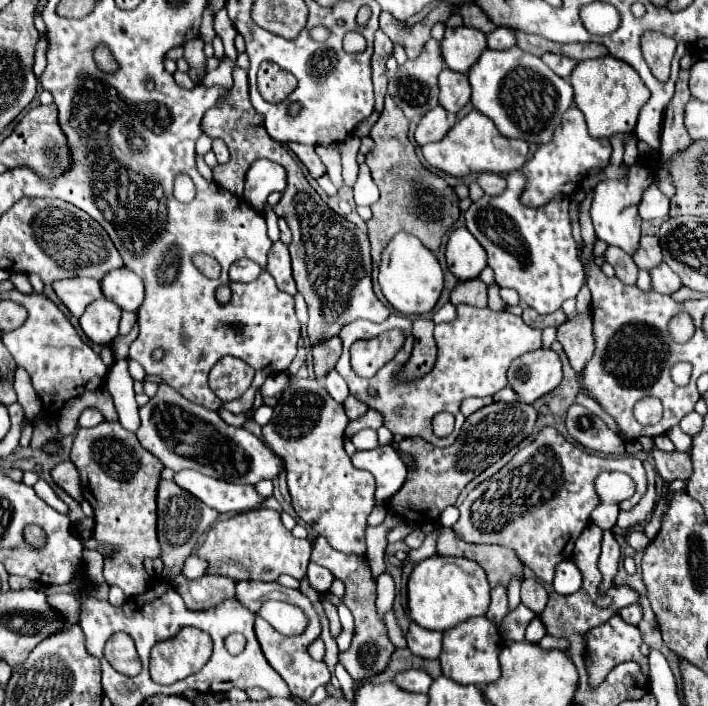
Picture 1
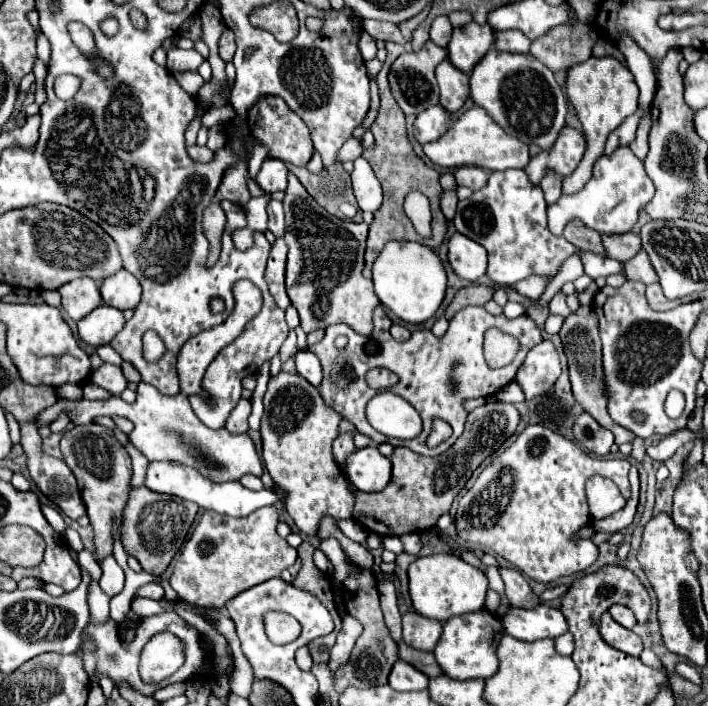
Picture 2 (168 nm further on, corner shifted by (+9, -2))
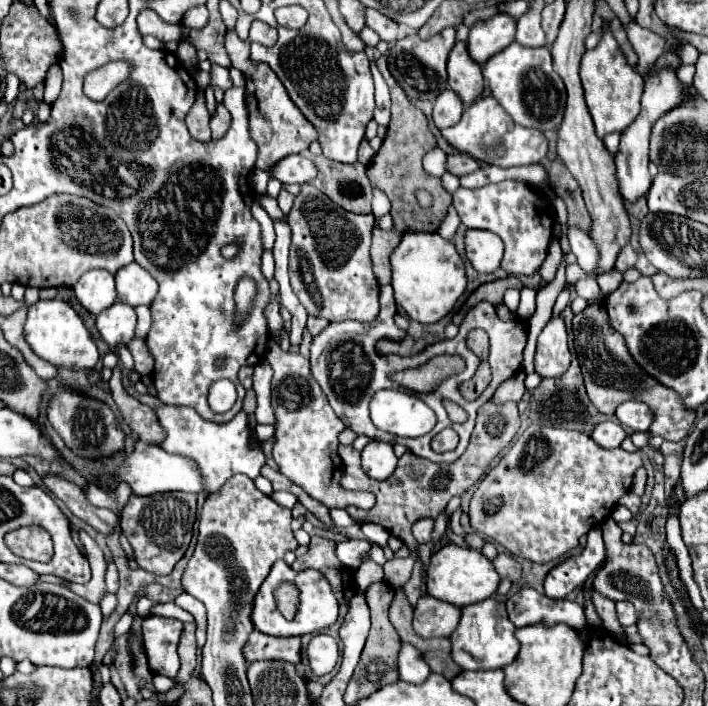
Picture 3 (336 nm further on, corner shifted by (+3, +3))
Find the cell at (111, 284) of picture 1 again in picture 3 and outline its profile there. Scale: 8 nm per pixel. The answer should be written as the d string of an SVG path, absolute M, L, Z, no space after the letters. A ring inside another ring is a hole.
M132 262L116 272L116 290L120 302L136 308L140 304L152 304L158 292L158 282L140 264Z

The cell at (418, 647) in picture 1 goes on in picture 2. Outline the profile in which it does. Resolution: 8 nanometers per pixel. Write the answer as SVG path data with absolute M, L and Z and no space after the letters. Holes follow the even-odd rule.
M408 611L406 615L402 615L402 631L402 639L406 645L420 651L432 651L442 635L442 623Z

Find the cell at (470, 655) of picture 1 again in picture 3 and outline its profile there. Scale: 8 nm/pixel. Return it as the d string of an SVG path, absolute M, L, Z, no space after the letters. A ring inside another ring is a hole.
M494 598L470 604L462 608L462 620L452 634L452 658L462 670L496 670L516 660L520 644L514 636L514 624L510 624L506 606Z

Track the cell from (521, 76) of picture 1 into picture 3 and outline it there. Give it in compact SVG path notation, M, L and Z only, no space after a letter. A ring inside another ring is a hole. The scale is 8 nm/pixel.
M512 42L484 64L482 74L492 90L492 96L516 124L536 130L556 130L562 124L566 88L562 78L552 68L552 56L548 48L526 48L518 42Z

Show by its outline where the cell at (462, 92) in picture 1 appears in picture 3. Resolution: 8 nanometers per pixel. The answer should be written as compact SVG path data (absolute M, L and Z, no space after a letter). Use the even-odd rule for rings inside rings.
M456 42L448 56L448 84L464 104L472 104L484 92L482 66L470 58L466 42Z

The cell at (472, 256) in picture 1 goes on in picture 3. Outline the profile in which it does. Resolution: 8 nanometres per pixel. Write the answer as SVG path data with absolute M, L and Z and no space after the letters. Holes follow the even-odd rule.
M468 230L466 232L466 256L478 272L494 272L500 268L504 254L502 240L486 230Z

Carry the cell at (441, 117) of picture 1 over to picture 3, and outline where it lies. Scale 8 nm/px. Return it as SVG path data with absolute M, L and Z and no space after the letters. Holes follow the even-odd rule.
M444 90L438 98L436 98L436 104L434 104L434 122L440 130L460 122L462 118L462 100L460 96L454 92L454 90Z

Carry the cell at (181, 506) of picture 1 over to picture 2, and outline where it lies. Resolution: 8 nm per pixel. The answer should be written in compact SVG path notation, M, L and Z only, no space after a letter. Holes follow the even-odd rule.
M146 485L132 489L128 505L124 509L124 525L120 529L122 545L128 555L134 555L142 569L152 575L162 575L170 565L172 557L180 551L186 535L198 515L198 507L192 501L184 501L180 497L168 497L160 493L152 493Z

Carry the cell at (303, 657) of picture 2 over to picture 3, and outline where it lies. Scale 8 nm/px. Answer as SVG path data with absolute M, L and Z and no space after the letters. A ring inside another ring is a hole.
M254 630L244 646L246 660L270 660L270 658L280 658L288 660L292 664L300 662L300 638L298 636L270 636Z

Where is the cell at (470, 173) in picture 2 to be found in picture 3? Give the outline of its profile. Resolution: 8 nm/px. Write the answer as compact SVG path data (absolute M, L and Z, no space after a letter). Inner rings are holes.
M454 152L454 154L448 154L446 158L446 170L454 176L464 176L464 174L470 174L474 170L478 170L480 162L474 160L470 154L462 154L462 152Z

